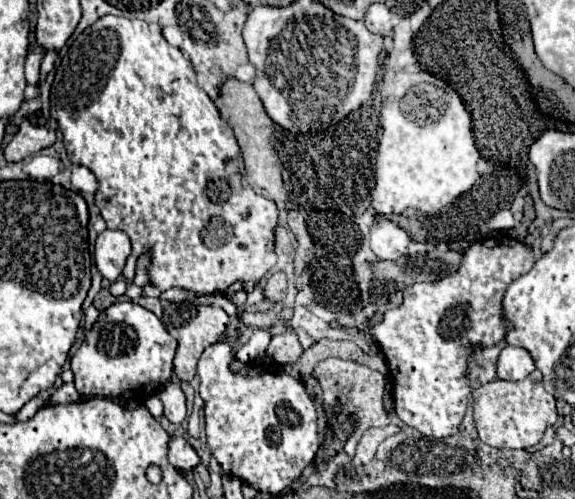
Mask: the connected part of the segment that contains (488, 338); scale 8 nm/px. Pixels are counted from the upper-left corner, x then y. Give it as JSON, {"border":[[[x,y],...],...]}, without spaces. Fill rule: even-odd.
{"border":[[[511,237],[483,239],[471,243],[465,249],[461,267],[455,273],[433,283],[415,283],[411,287],[405,287],[403,305],[387,311],[383,315],[383,321],[371,329],[373,339],[379,341],[381,351],[385,353],[385,359],[389,363],[391,377],[395,383],[395,411],[403,423],[433,439],[443,439],[457,433],[457,427],[461,425],[465,415],[467,399],[471,395],[469,379],[465,377],[465,359],[475,351],[475,347],[491,347],[505,339],[507,321],[501,315],[503,295],[517,277],[531,271],[533,263],[533,249],[521,241],[515,241]]]}

